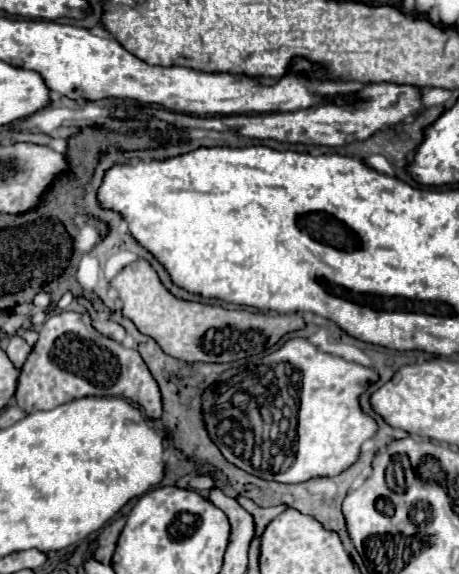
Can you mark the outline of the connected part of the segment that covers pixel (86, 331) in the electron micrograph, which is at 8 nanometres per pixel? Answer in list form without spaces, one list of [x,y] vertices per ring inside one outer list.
[[[60,312],[52,314],[40,328],[40,338],[36,346],[32,348],[28,360],[22,366],[22,374],[18,380],[16,390],[16,402],[26,412],[38,412],[38,410],[50,410],[58,404],[66,404],[76,398],[84,396],[122,396],[134,404],[138,404],[148,418],[160,418],[162,416],[162,392],[158,388],[158,382],[154,376],[150,376],[150,370],[146,368],[146,362],[136,350],[124,348],[120,342],[100,334],[92,326],[92,316],[88,312]]]

